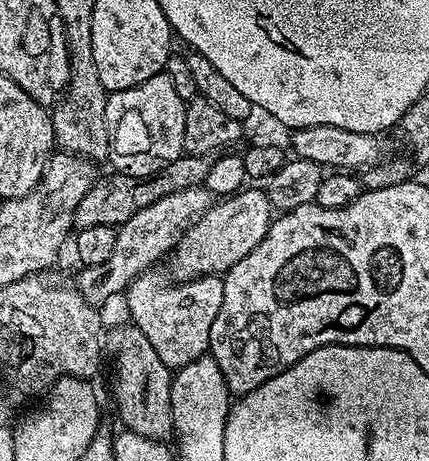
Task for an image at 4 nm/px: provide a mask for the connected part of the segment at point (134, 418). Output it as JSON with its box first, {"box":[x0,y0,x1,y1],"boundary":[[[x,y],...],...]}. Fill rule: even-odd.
{"box":[113,323,173,442],"boundary":[[[132,323],[126,325],[126,329],[117,329],[113,333],[113,401],[117,404],[117,413],[128,432],[168,442],[173,437],[173,373],[163,363],[163,359],[159,359],[147,335],[143,335],[143,331],[139,331]]]}

